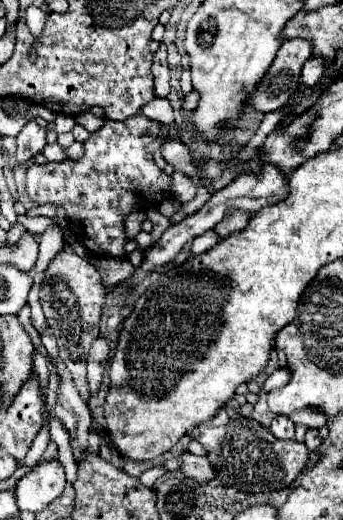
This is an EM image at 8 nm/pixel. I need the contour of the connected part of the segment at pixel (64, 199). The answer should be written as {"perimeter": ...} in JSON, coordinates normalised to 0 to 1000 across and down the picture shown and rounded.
{"perimeter":[[[391,221],[367,233],[309,233],[303,244],[262,260],[245,275],[245,302],[233,310],[187,310],[187,313],[134,313],[134,317],[93,317],[76,329],[76,367],[105,394],[152,390],[181,398],[204,417],[204,444],[227,467],[239,467],[257,487],[321,490],[338,498],[362,498],[362,417],[408,398],[414,390],[472,390],[478,383],[501,383],[496,371],[496,337],[466,329],[443,310],[431,290],[431,275],[443,275],[466,252],[472,237],[443,233],[420,221]]]}

